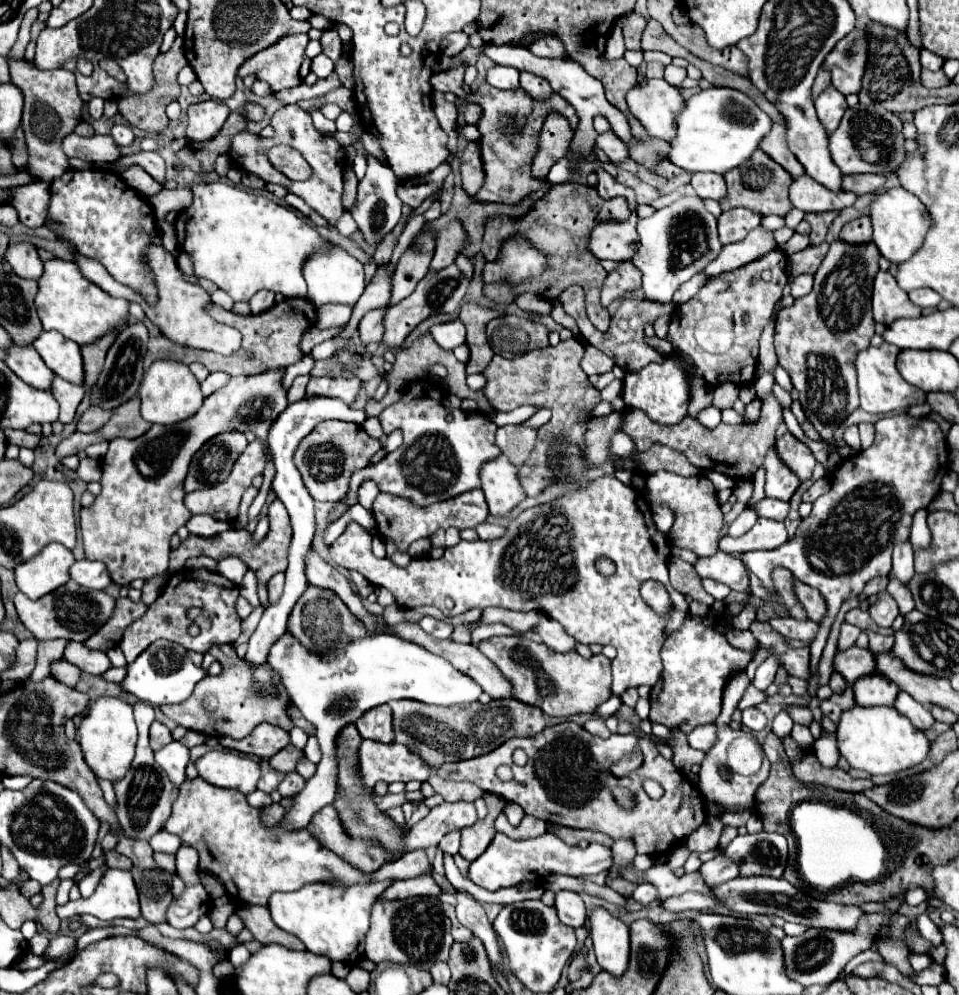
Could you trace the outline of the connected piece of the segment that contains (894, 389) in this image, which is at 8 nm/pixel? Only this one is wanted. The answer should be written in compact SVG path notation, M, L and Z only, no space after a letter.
M883 343L881 347L869 347L859 353L855 367L859 375L859 395L861 395L861 409L875 415L891 415L897 411L905 411L907 407L925 403L925 393L915 385L907 383L895 367L899 347L891 343Z

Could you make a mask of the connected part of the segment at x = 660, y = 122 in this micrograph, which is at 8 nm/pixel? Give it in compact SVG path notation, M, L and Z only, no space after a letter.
M645 79L627 93L627 105L651 137L673 143L677 137L675 119L685 107L685 99L677 87L665 79Z

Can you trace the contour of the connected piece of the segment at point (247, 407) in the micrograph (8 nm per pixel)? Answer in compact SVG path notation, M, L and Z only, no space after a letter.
M267 371L263 375L233 377L231 383L223 387L223 391L215 391L213 395L209 395L203 407L191 419L185 419L175 427L153 425L145 435L137 439L117 437L109 441L109 451L103 457L101 493L97 495L95 503L89 509L81 509L81 515L79 515L87 559L103 561L109 569L111 579L119 585L129 585L133 579L151 579L157 575L161 577L167 575L169 537L175 535L177 529L183 527L191 517L191 513L183 505L183 497L185 497L183 481L187 477L191 457L207 439L227 429L235 429L235 431L251 429L265 443L265 435L271 419L275 419L275 415L279 415L279 411L287 407L287 397L285 397L287 391L281 387L281 375L283 371L271 371L271 373Z

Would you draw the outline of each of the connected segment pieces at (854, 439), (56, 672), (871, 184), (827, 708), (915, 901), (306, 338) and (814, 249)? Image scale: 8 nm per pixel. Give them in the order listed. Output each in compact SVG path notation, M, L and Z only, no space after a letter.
M857 425L847 427L847 431L845 431L843 439L845 439L845 443L847 443L849 447L853 447L855 451L861 451L861 443L859 443L859 431L857 431Z
M57 659L51 663L51 677L55 677L59 683L67 685L67 687L75 687L77 679L79 679L79 669L71 663L67 663L65 659Z
M845 175L843 177L843 189L851 191L855 195L867 195L877 193L885 185L883 175Z
M847 683L847 687L845 687L843 693L833 693L827 701L821 701L821 711L823 711L823 715L827 715L833 723L839 723L841 713L847 711L849 707L855 707L851 683Z
M913 887L913 889L909 889L907 893L905 893L905 901L909 903L909 905L919 905L919 903L923 903L927 899L927 893L921 889L921 887Z
M309 327L305 333L303 333L303 337L301 337L301 351L307 355L315 345L319 345L321 341L325 341L325 339L331 339L335 333L337 333L339 329L329 329L329 331L319 331L319 329L315 329L315 327Z
M819 243L819 245L809 245L799 253L789 255L789 271L788 282L783 289L783 296L790 295L790 284L794 277L803 275L803 273L815 273L819 269L819 265L823 263L825 255L827 255L829 243Z

